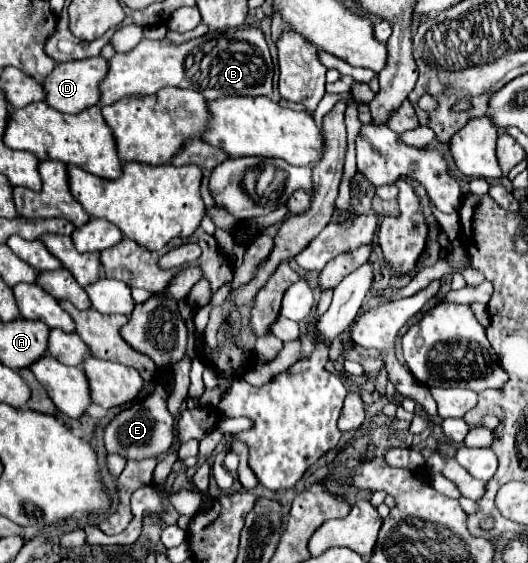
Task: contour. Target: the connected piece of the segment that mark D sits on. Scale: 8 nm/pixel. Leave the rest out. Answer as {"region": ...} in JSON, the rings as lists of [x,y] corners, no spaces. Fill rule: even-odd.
{"region":[[[101,55],[57,63],[55,69],[43,81],[45,103],[63,113],[79,113],[91,105],[97,105],[99,103],[99,83],[105,75],[107,75],[107,61]]]}

